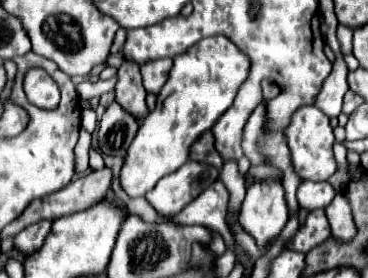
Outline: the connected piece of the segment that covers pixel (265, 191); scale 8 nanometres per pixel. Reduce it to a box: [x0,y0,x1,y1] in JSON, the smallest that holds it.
[238,182,288,252]

